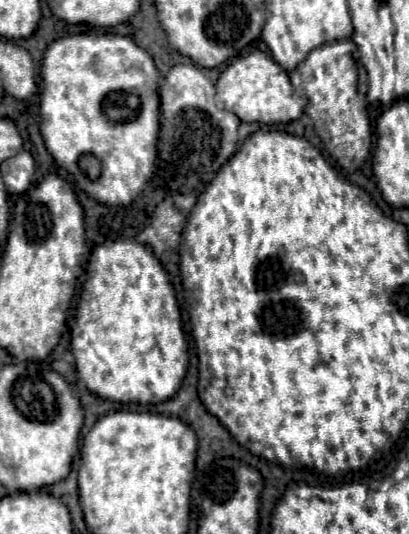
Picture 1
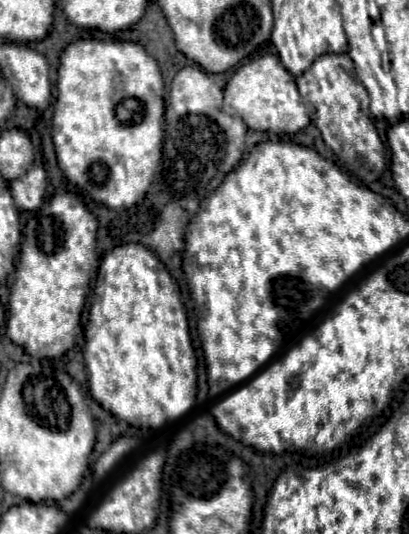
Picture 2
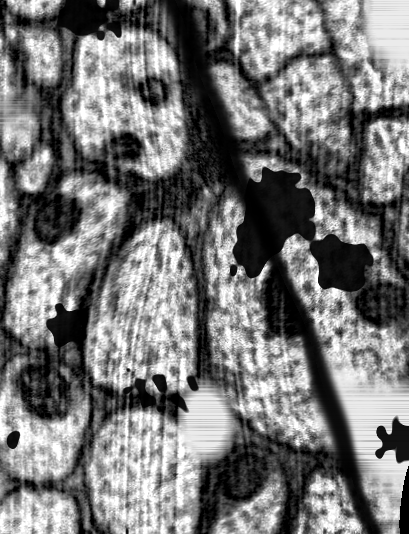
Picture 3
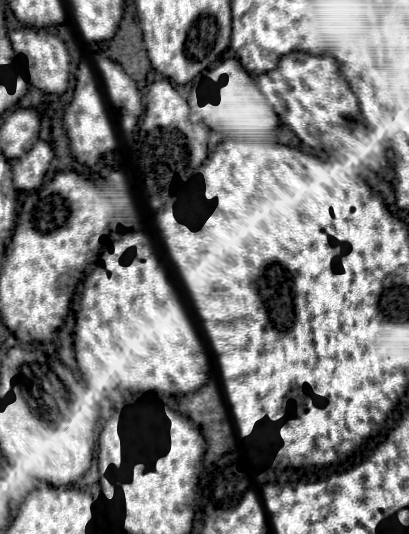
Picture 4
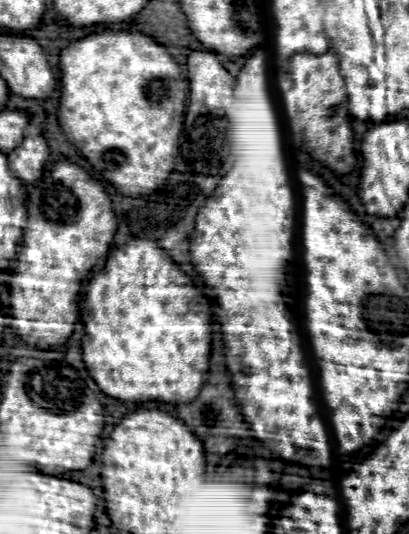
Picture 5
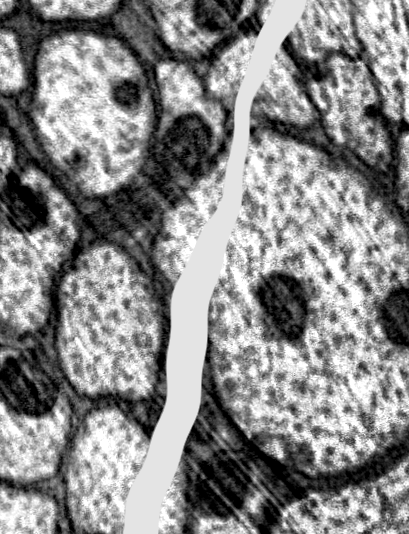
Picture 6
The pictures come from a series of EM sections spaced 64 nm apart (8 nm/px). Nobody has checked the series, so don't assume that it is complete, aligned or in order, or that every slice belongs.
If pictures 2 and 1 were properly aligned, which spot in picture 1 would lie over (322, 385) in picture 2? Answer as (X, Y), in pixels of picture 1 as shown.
(333, 409)

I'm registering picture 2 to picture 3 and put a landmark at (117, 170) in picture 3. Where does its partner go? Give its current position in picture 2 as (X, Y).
(91, 195)

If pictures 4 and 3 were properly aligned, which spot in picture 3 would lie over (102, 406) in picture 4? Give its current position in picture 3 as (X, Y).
(95, 415)

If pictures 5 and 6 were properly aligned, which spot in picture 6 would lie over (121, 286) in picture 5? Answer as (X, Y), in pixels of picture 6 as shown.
(90, 281)

